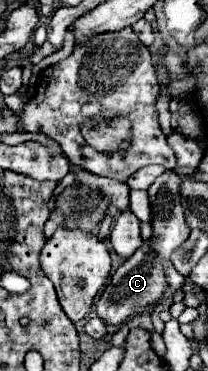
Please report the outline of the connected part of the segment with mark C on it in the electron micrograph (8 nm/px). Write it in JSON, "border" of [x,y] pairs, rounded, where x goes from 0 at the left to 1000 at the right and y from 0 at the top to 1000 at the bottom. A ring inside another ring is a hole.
{"border":[[[784,464],[726,501],[716,501],[716,534],[736,561],[736,642],[697,652],[534,749],[534,760],[505,771],[476,814],[466,814],[466,846],[486,863],[505,863],[534,879],[572,879],[639,852],[697,841],[697,830],[726,830],[764,814],[764,803],[793,792],[803,776],[803,744],[784,739],[784,706],[822,695],[822,679],[870,663],[909,636],[909,609],[889,604],[870,528],[861,528],[861,474],[841,464]]]}

